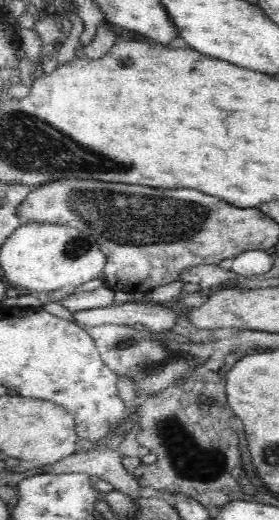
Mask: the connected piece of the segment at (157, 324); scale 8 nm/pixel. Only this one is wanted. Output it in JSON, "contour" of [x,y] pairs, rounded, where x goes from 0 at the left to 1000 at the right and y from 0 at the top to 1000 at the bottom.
{"contour":[[[477,577],[412,583],[355,594],[290,594],[254,600],[254,619],[290,631],[330,631],[358,625],[462,625],[509,621],[548,640],[606,638],[627,629],[634,606],[620,594],[534,579]]]}

